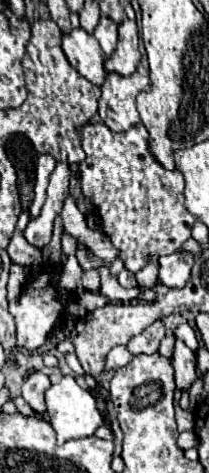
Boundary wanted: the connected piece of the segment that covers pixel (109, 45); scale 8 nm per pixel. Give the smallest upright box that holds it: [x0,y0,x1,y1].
[93,16,117,58]

